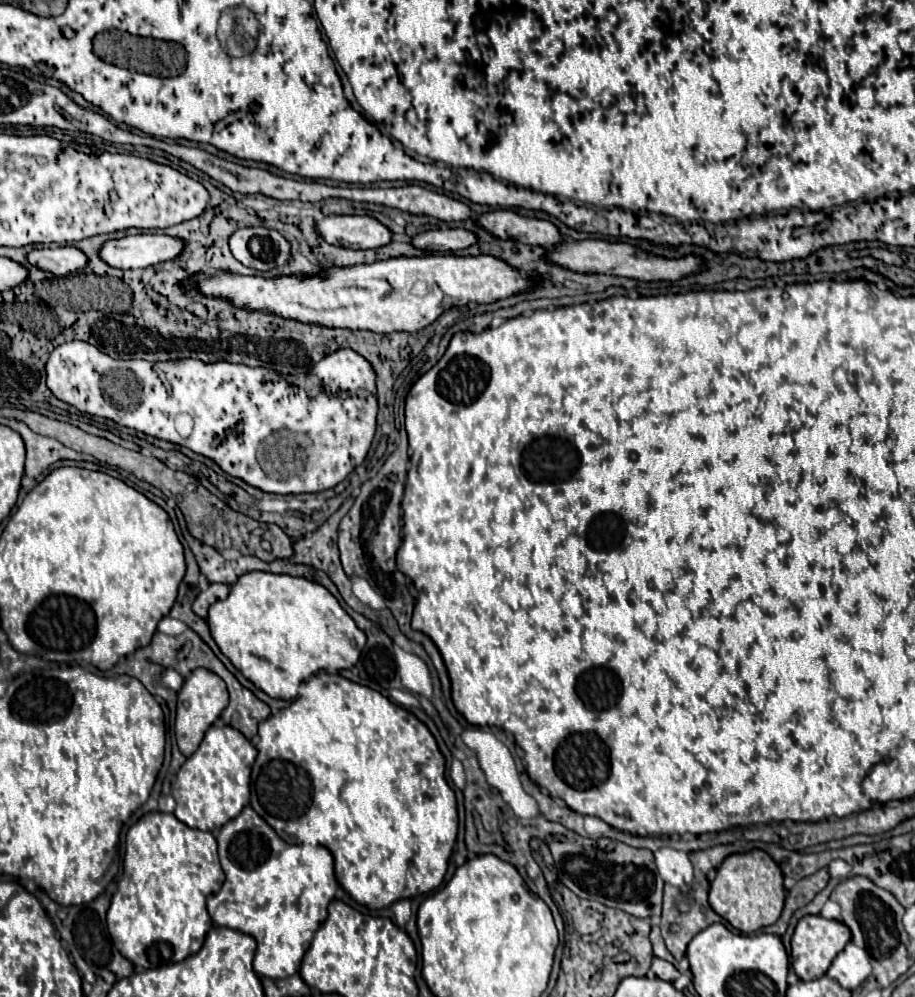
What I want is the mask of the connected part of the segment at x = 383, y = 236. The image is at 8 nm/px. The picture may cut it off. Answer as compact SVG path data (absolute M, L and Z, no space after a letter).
M325 216L315 226L325 242L341 248L367 250L391 242L391 230L369 216Z

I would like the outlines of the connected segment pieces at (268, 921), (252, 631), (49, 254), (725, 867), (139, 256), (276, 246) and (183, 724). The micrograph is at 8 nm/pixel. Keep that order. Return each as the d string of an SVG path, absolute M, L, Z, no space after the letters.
M245 806L237 818L221 828L217 844L225 882L215 896L207 898L209 916L217 924L257 940L253 968L259 976L293 976L317 928L325 922L327 906L339 888L331 852L323 846L291 846L283 842L251 806Z
M247 572L243 574L225 600L217 600L209 608L207 624L219 650L231 660L231 664L257 688L271 698L293 700L299 695L301 684L317 670L335 672L350 669L358 663L365 646L365 634L355 626L353 618L339 606L335 596L321 584L271 572Z
M71 246L31 250L27 254L27 260L31 266L35 266L43 272L51 272L55 276L65 276L65 274L75 272L87 264L85 254L77 248L71 248Z
M747 850L727 856L717 868L717 876L709 888L709 906L725 918L733 928L749 934L777 922L785 902L783 874L771 856L763 850Z
M137 234L103 242L99 258L121 270L129 268L147 268L165 260L173 260L183 250L183 240L171 236L153 236Z
M239 228L229 238L231 254L257 272L269 272L289 260L289 242L275 230Z
M197 668L191 672L191 676L185 680L183 688L179 690L177 716L175 716L175 738L177 738L177 746L183 756L191 756L195 752L195 748L199 748L205 730L221 716L221 712L227 704L229 704L227 688L215 672L211 672L207 668Z

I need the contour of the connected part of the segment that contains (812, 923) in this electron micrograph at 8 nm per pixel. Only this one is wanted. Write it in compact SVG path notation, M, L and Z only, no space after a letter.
M807 914L797 922L793 938L791 938L791 968L795 970L795 974L801 980L821 978L827 972L827 968L831 966L833 958L845 948L845 944L849 940L851 940L851 930L843 922L827 920L819 914L817 916Z

